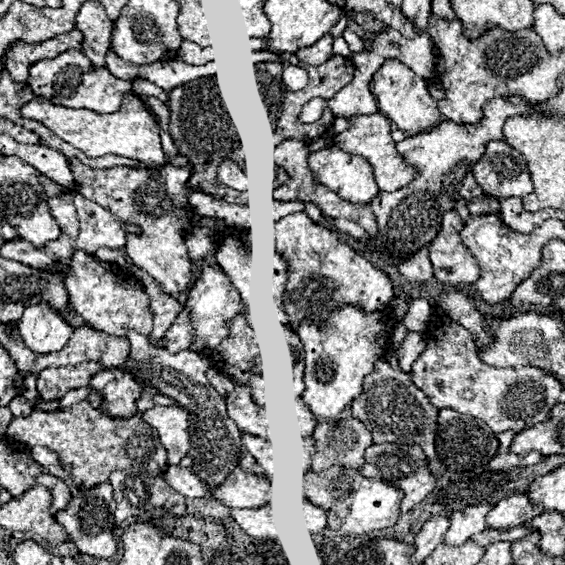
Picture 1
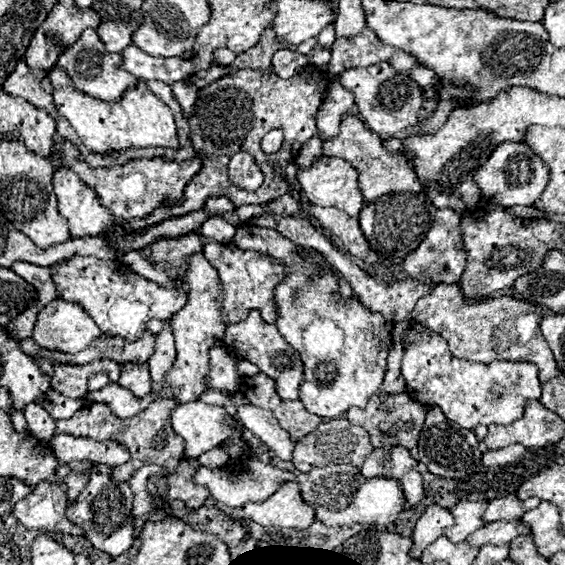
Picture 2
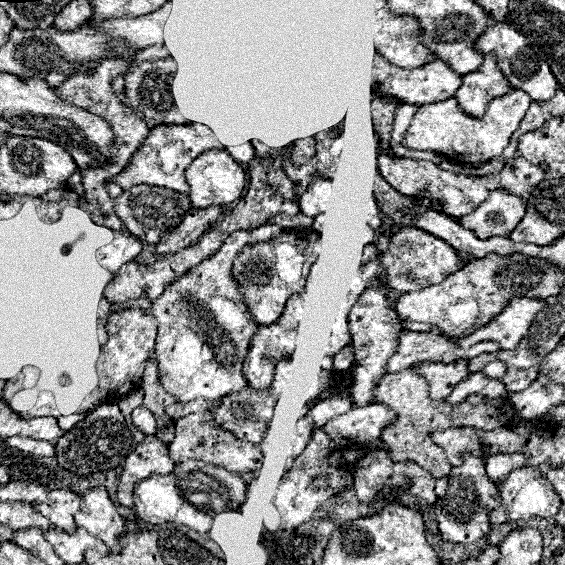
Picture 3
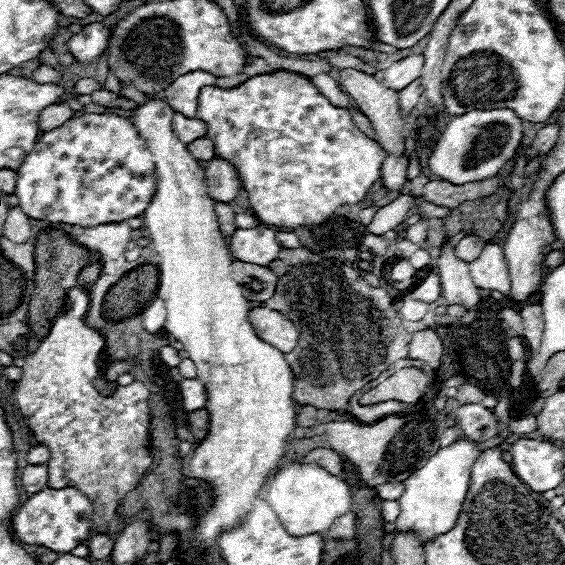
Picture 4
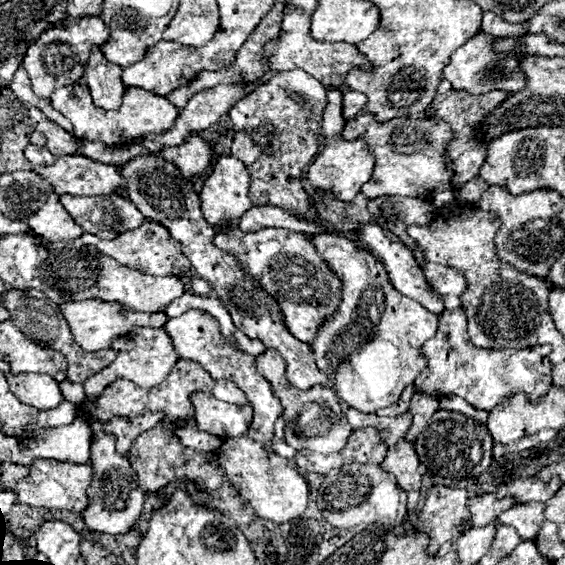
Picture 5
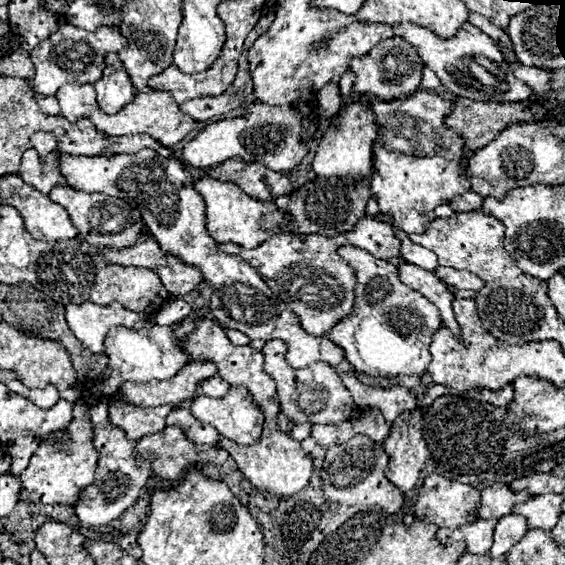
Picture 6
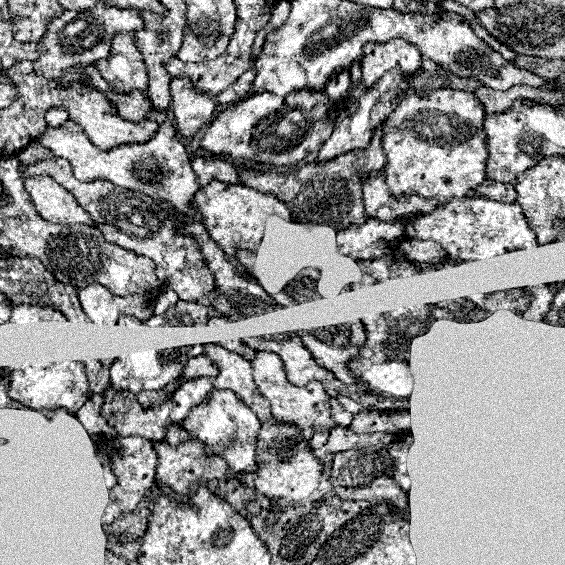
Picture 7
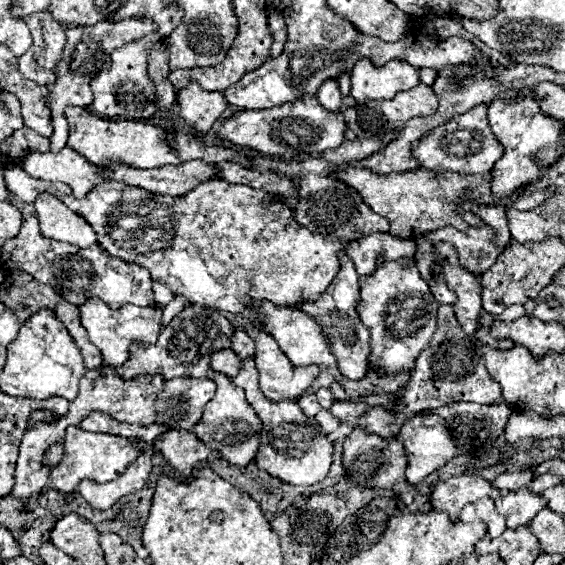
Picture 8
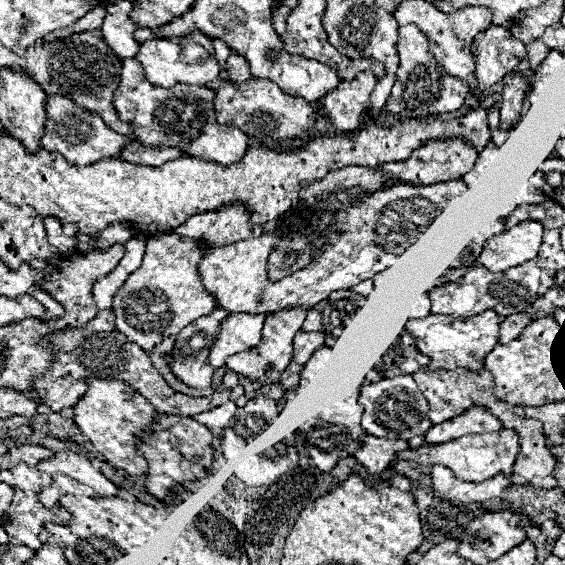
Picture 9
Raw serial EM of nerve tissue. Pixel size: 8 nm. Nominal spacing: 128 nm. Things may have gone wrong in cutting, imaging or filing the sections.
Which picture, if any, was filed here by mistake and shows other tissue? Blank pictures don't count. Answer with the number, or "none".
4

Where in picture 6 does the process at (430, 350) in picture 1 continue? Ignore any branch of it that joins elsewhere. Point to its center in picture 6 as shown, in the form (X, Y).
(488, 364)

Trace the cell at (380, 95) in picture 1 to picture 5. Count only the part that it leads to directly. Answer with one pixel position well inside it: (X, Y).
(419, 33)

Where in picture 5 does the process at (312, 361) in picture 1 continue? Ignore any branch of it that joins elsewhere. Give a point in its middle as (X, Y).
(377, 348)

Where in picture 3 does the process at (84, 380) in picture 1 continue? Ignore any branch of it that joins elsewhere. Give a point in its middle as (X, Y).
(549, 326)

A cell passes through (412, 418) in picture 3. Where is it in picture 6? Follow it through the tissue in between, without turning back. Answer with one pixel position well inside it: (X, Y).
(157, 393)

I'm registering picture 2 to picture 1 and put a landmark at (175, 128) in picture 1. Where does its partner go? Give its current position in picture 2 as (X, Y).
(190, 125)

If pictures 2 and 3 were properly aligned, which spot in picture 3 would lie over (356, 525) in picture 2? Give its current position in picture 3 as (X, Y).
(189, 533)

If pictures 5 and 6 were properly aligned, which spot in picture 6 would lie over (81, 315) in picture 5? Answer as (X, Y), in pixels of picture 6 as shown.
(78, 316)

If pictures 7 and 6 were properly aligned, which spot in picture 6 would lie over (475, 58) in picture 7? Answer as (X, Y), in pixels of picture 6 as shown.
(479, 71)

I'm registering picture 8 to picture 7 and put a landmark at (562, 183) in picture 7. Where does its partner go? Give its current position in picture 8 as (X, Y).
(557, 202)

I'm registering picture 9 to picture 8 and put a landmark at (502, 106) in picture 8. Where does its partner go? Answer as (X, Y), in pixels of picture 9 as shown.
(39, 95)

